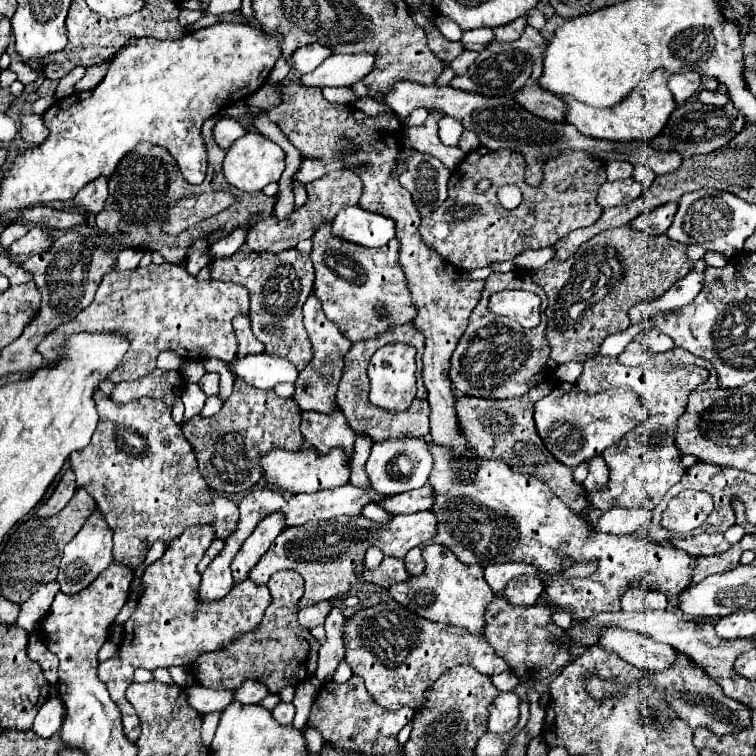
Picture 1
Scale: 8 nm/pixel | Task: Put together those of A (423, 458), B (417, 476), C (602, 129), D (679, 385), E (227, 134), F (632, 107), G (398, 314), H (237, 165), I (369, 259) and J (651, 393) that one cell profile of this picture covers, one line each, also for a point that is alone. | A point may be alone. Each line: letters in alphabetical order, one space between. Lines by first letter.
A B
C F
D J
E
G I
H

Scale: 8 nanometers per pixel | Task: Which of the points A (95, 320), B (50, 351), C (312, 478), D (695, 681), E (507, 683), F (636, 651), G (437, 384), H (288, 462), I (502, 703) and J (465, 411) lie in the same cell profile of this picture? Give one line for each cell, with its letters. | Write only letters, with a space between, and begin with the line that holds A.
A B
C H
D
E
F
G
I
J

